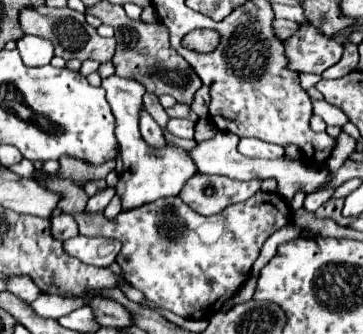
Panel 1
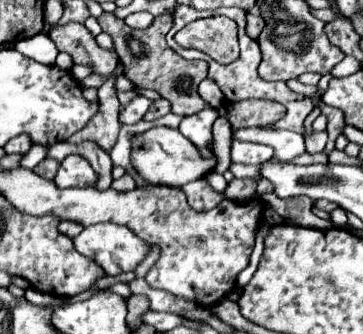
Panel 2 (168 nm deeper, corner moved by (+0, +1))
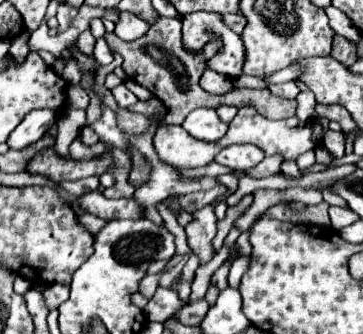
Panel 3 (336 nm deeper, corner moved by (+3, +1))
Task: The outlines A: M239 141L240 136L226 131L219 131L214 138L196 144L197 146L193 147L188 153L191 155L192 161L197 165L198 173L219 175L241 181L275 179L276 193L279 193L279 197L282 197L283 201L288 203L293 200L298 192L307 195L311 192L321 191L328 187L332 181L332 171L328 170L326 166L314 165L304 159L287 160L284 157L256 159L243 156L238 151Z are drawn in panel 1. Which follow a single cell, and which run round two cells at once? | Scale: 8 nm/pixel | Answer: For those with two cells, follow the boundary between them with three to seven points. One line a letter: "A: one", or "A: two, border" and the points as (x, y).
A: one

